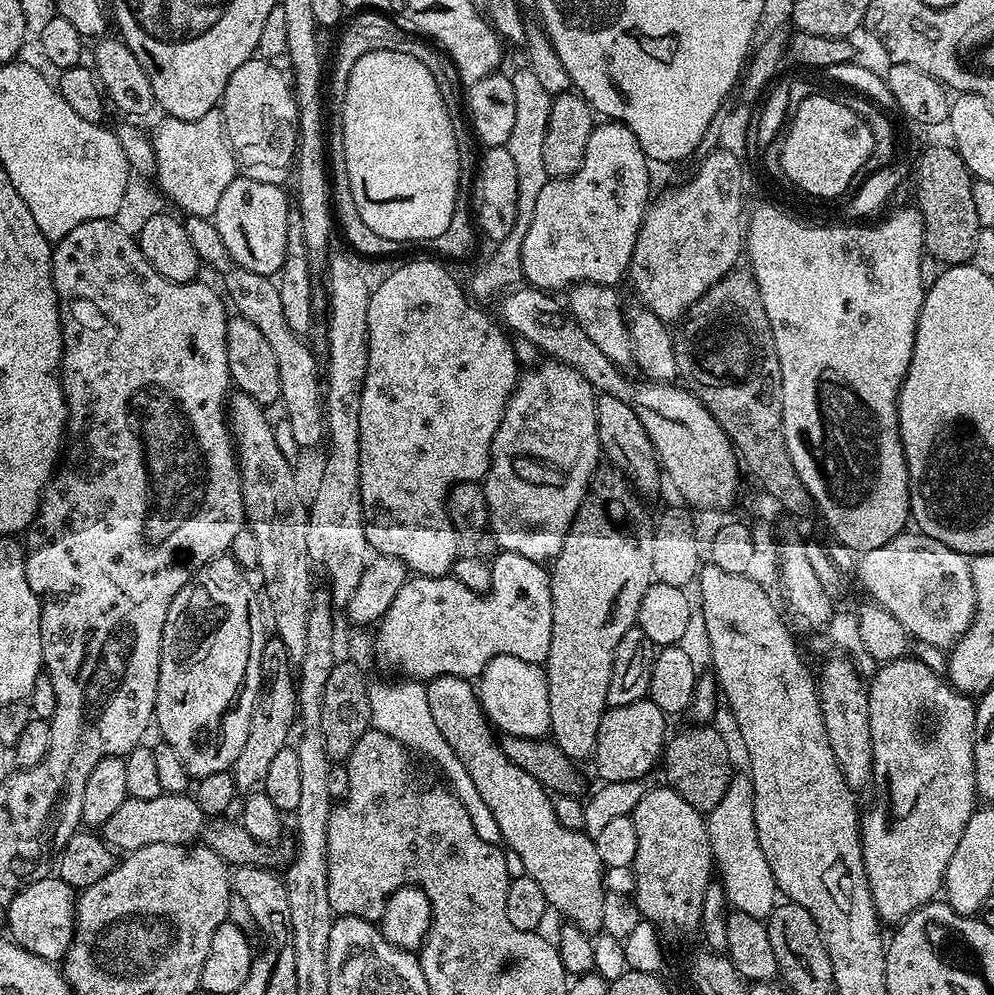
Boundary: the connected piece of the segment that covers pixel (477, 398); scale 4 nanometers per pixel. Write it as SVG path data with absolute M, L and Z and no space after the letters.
M412 260L409 264L404 264L401 268L396 268L380 285L371 289L368 297L368 369L366 370L366 382L362 386L362 410L360 411L360 488L361 488L361 508L364 511L365 536L368 539L369 549L373 553L381 556L389 556L398 559L405 565L409 573L418 576L446 576L451 573L452 563L456 561L456 557L461 555L461 541L458 539L454 526L450 522L448 512L444 508L444 502L448 498L448 490L452 485L457 484L459 480L483 481L484 475L488 472L488 465L492 455L492 439L498 430L498 426L502 422L502 414L504 407L508 404L508 400L512 396L512 390L516 387L518 379L518 361L515 356L514 348L509 337L505 337L505 331L497 324L492 322L483 322L484 316L476 308L468 305L469 297L459 292L458 289L452 288L452 276L440 264L435 264L432 260Z

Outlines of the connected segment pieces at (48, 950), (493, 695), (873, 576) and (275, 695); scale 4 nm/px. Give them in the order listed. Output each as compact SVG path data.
M55 874L35 880L28 882L33 884L25 883L15 893L17 896L12 901L7 901L7 935L30 954L40 956L44 960L60 962L72 945L72 937L76 935L78 892Z
M513 656L494 658L478 677L478 695L484 713L501 733L536 740L549 735L552 723L550 722L548 674L541 665L522 662L522 658Z
M905 530L886 546L863 553L857 559L854 576L869 592L871 603L880 605L908 631L909 637L951 649L966 634L976 617L976 595L969 557L950 546L924 535L919 530Z
M265 639L262 674L264 678L260 686L260 696L250 718L250 734L246 734L246 742L234 765L237 789L244 794L263 785L266 770L270 770L270 762L274 762L274 758L278 758L278 754L289 743L288 735L292 732L292 723L297 723L298 720L298 684L294 679L294 665L288 659L286 646L282 646L278 639Z

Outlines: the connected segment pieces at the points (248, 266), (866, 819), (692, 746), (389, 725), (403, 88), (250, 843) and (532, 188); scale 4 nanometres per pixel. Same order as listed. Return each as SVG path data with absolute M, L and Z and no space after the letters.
M240 174L226 186L218 202L214 223L222 242L235 263L254 274L275 277L284 261L290 207L289 193L287 196L284 190L279 184L258 182Z
M901 658L898 660L889 660L881 663L880 668L876 672L876 677L873 678L872 684L867 685L868 689L868 709L870 710L870 746L872 747L872 775L877 781L881 780L880 793L876 796L876 801L872 804L872 809L869 812L865 811L860 817L860 841L862 842L862 858L864 859L864 865L866 866L866 878L868 879L868 885L870 886L870 894L872 895L872 901L876 907L876 915L880 917L881 921L885 925L895 926L900 923L901 920L907 918L911 912L918 910L923 904L928 904L930 901L937 899L941 895L944 887L944 875L946 874L946 866L950 866L950 858L954 858L954 849L958 847L958 842L962 839L962 830L966 830L966 822L970 822L973 812L978 807L978 797L976 794L976 783L974 782L974 742L972 737L976 735L976 704L973 697L966 696L962 692L956 691L947 679L943 675L940 676L931 668L928 664L923 664L920 660L912 660L913 658Z
M713 726L692 727L696 728L688 728L665 743L662 769L664 768L664 776L668 779L665 780L667 787L675 790L682 798L686 798L686 802L690 802L694 810L701 814L709 814L718 802L721 802L734 775L732 752Z
M411 678L397 679L397 684L376 684L372 689L367 689L370 698L370 714L372 715L371 727L382 730L382 734L390 734L390 738L398 738L404 747L413 753L421 752L428 760L433 760L440 767L440 772L449 780L450 791L462 802L466 814L470 814L470 823L482 842L499 845L502 841L502 830L498 830L498 822L494 814L490 814L490 806L486 806L482 794L478 794L478 786L474 786L474 778L462 766L458 754L450 750L450 742L442 738L442 730L434 723L430 714L430 702L426 702L426 687L421 681Z
M374 50L370 54L362 54L358 62L354 62L354 70L348 75L348 85L342 105L344 113L338 116L344 135L344 153L346 154L346 174L350 178L350 190L354 194L354 206L358 206L358 214L362 214L362 222L370 226L376 234L386 239L397 240L401 246L407 245L407 240L423 240L429 242L438 238L438 234L450 226L450 218L454 218L454 202L460 189L460 155L458 142L454 138L454 126L450 126L450 114L446 114L446 106L442 102L440 88L436 84L434 74L425 66L423 60L410 54L398 54L394 50Z
M161 794L158 798L129 798L122 802L122 806L118 806L118 811L104 823L102 829L102 839L109 848L120 854L127 854L138 850L142 846L154 846L155 844L190 844L199 841L202 837L203 843L212 848L229 866L264 866L269 863L269 849L263 844L259 844L255 838L248 833L244 825L239 822L233 824L218 824L222 822L212 822L208 829L204 832L204 823L206 817L194 801L191 795L169 796Z
M520 66L516 72L511 73L512 87L514 89L514 125L510 130L505 148L514 161L514 170L517 171L518 203L515 224L506 239L497 243L497 248L488 262L484 263L470 280L471 295L482 300L499 295L502 291L517 285L523 277L521 270L521 248L526 230L534 216L542 188L548 183L550 177L546 174L543 165L543 139L545 137L546 122L549 121L549 110L552 97L549 92L539 84L539 79L527 66Z

